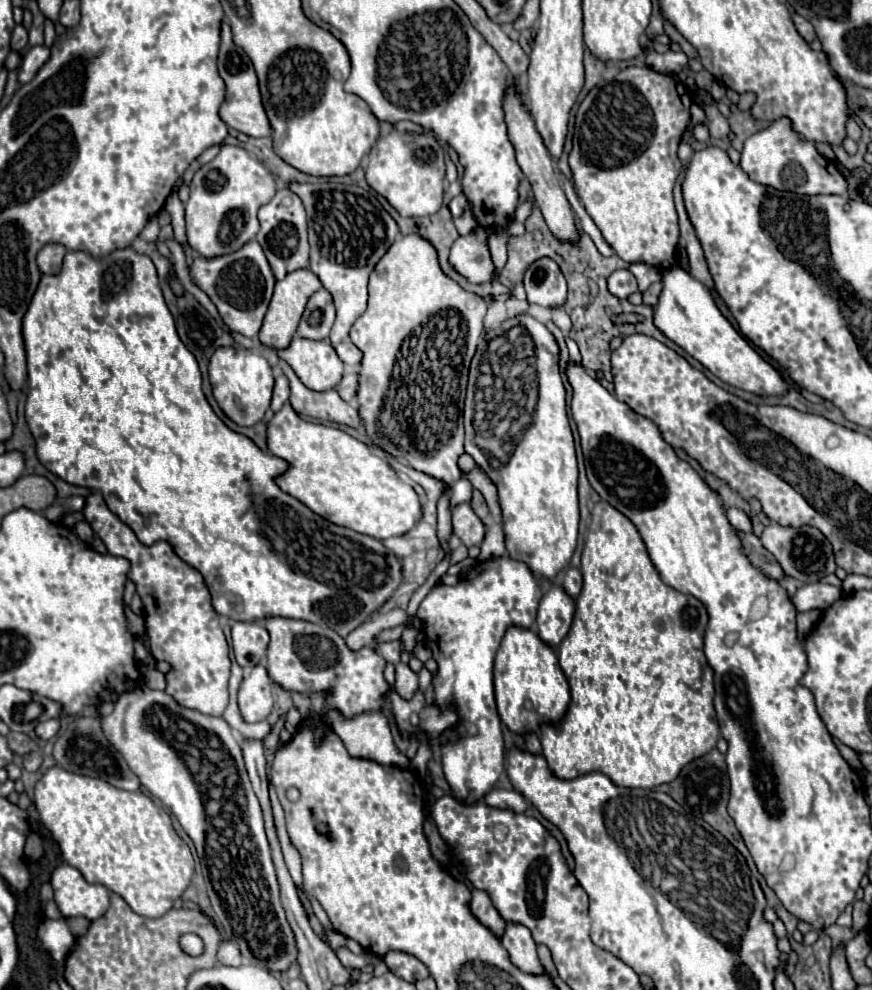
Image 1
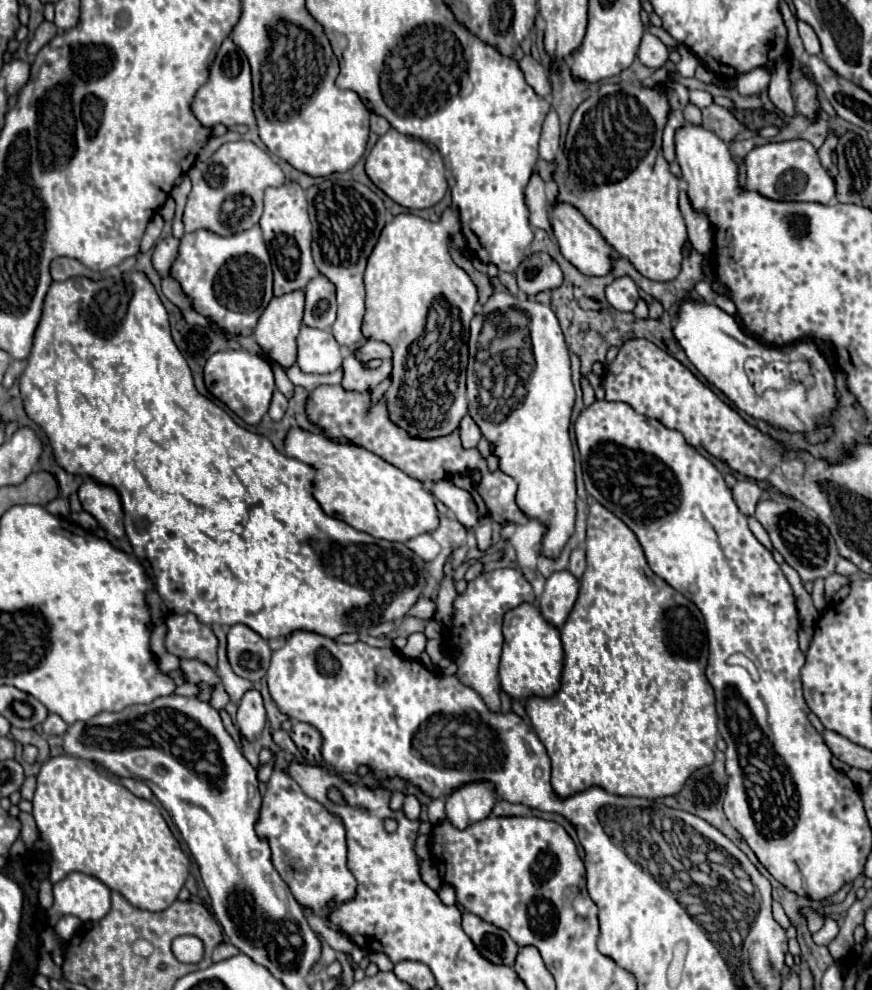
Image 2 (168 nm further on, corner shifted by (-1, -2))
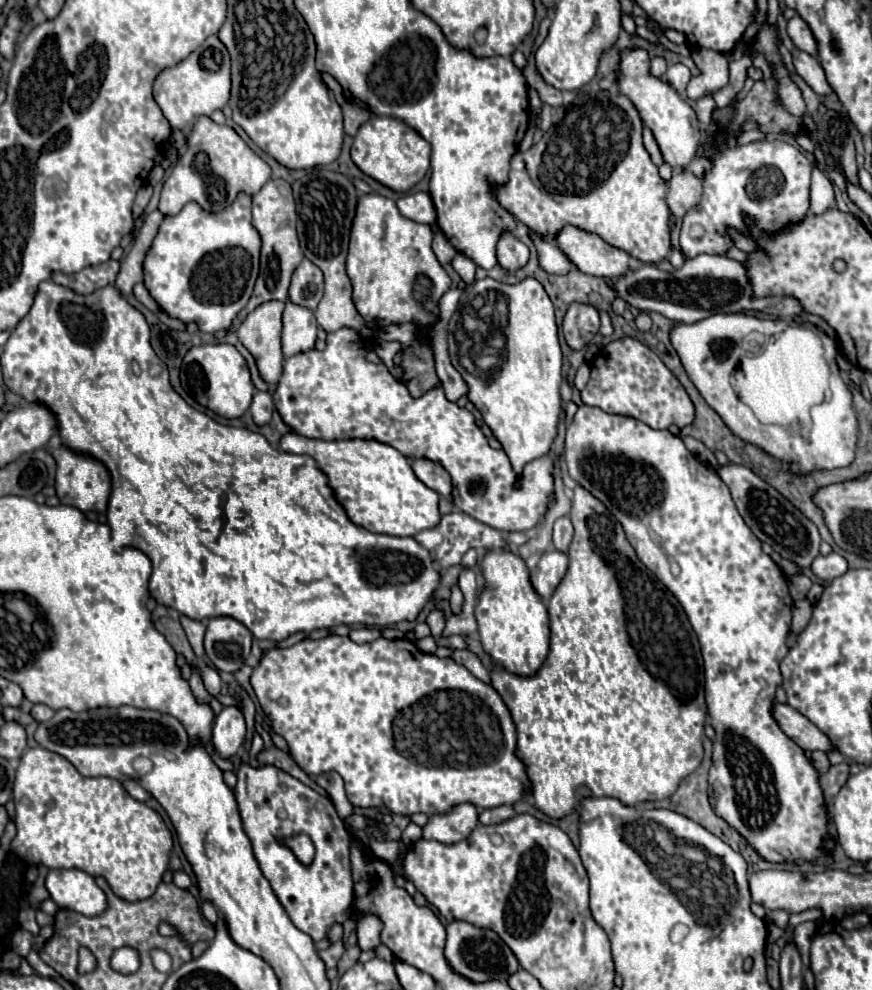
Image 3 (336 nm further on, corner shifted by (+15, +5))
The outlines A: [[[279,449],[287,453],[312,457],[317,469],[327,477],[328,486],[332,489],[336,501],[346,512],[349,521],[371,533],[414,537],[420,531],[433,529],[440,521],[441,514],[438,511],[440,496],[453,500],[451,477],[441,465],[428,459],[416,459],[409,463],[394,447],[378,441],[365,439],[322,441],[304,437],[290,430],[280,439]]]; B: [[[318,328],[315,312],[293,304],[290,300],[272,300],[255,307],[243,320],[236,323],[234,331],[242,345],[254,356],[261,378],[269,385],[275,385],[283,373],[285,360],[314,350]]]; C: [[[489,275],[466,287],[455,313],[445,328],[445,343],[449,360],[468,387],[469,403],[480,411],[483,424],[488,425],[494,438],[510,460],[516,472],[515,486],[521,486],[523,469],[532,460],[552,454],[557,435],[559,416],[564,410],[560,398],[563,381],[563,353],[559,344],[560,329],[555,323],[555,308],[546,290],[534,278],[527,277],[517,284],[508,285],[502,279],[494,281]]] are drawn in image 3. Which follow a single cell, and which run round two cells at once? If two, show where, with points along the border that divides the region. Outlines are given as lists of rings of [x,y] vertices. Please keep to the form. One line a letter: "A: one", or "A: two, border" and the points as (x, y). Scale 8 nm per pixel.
A: two, border (410, 463), (413, 473), (427, 486), (441, 495)
B: two, border (285, 302), (281, 314), (282, 328), (280, 332), (280, 348), (285, 359)
C: one

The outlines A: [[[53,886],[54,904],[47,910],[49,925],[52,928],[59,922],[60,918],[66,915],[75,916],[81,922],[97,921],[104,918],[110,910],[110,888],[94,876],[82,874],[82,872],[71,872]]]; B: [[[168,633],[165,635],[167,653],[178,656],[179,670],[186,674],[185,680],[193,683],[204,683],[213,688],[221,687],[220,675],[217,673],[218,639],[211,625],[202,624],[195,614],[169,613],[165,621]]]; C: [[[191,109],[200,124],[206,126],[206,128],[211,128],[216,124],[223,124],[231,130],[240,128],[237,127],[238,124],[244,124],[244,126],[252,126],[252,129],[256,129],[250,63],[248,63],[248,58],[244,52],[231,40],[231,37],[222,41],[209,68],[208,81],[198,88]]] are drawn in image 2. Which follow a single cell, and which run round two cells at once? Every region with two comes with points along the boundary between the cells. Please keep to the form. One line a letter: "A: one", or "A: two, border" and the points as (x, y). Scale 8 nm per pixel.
A: one
B: two, border (181, 659), (197, 658), (216, 670)
C: one

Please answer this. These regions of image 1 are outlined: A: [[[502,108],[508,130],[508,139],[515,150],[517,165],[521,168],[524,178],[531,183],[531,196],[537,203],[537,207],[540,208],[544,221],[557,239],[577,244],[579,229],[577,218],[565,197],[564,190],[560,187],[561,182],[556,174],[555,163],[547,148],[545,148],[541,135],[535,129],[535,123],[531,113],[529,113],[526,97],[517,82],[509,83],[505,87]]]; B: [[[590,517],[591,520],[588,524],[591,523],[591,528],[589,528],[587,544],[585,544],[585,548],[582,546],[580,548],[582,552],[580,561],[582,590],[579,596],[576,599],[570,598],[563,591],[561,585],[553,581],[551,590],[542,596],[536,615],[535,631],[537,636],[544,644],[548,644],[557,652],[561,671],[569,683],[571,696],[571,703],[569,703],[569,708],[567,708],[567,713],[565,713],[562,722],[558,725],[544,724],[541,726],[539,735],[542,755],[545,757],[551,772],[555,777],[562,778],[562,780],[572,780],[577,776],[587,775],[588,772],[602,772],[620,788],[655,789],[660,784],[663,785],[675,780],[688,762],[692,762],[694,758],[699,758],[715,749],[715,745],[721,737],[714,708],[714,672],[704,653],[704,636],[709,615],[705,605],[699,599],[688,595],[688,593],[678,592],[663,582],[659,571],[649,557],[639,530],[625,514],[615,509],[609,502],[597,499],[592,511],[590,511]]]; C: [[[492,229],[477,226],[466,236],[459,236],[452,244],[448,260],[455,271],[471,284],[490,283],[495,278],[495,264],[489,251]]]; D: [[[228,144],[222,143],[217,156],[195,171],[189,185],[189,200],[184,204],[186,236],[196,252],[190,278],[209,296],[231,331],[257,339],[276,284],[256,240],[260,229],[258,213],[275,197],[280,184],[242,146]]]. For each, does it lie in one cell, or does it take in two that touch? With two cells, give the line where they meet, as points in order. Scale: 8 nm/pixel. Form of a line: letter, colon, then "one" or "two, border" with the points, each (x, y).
A: one
B: two, border (574, 599), (574, 611), (570, 628), (556, 650)
C: one
D: two, border (255, 239), (250, 239), (239, 249), (231, 253), (217, 257), (196, 255)

